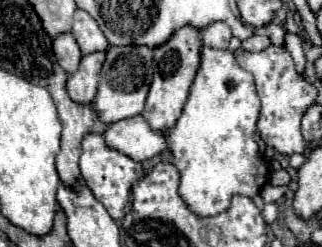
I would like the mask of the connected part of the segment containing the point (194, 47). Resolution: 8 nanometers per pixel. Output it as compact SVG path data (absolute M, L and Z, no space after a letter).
M194 27L178 29L164 45L154 49L154 61L156 61L158 69L156 69L152 85L150 85L146 109L142 113L142 117L150 123L150 127L154 127L154 131L162 131L162 135L168 135L172 131L174 123L178 121L182 107L186 103L186 97L188 97L188 89L190 89L194 75L198 71L198 65L200 65L200 49L202 49L200 31Z

